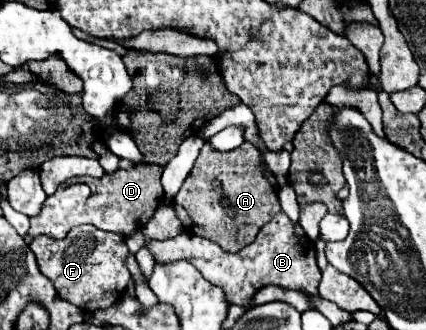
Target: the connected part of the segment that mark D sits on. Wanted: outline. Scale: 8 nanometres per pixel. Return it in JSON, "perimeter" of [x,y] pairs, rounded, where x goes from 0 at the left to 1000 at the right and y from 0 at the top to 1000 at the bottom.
{"perimeter":[[[312,500],[308,512],[275,512],[270,524],[246,524],[232,542],[218,536],[171,536],[153,555],[162,555],[157,567],[138,567],[129,579],[129,591],[106,603],[101,639],[73,664],[73,694],[68,694],[68,718],[87,718],[87,712],[115,712],[124,724],[148,724],[171,688],[209,676],[223,682],[228,694],[242,700],[265,700],[279,706],[289,718],[298,718],[303,706],[336,694],[336,682],[354,664],[354,652],[364,645],[364,633],[373,627],[378,603],[383,603],[383,567],[378,567],[378,500]]]}

